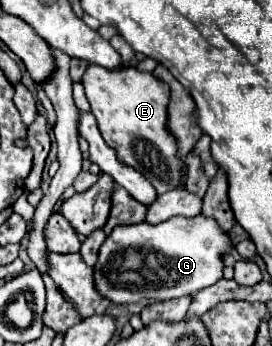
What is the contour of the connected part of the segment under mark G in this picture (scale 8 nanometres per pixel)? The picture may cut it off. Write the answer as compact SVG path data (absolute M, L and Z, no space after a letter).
M175 216L161 224L117 226L103 242L95 264L95 288L115 304L161 302L195 294L221 280L223 256L229 254L231 234L207 216Z

